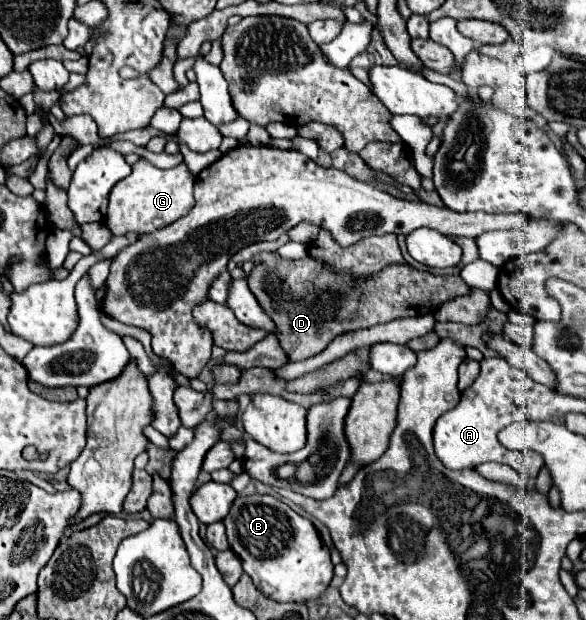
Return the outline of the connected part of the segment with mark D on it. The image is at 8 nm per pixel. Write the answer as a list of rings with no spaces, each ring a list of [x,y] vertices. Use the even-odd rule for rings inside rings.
[[[260,252],[252,258],[252,262],[254,268],[246,278],[248,288],[258,298],[258,304],[262,304],[262,310],[274,320],[276,338],[292,362],[320,354],[336,336],[350,330],[384,324],[394,318],[434,312],[450,300],[450,290],[452,298],[468,296],[472,290],[460,276],[434,276],[430,272],[420,272],[408,264],[390,264],[370,280],[350,280],[350,276],[342,276],[342,272],[330,272],[322,260],[314,260],[312,256],[306,256],[302,260],[286,260],[276,252]]]

